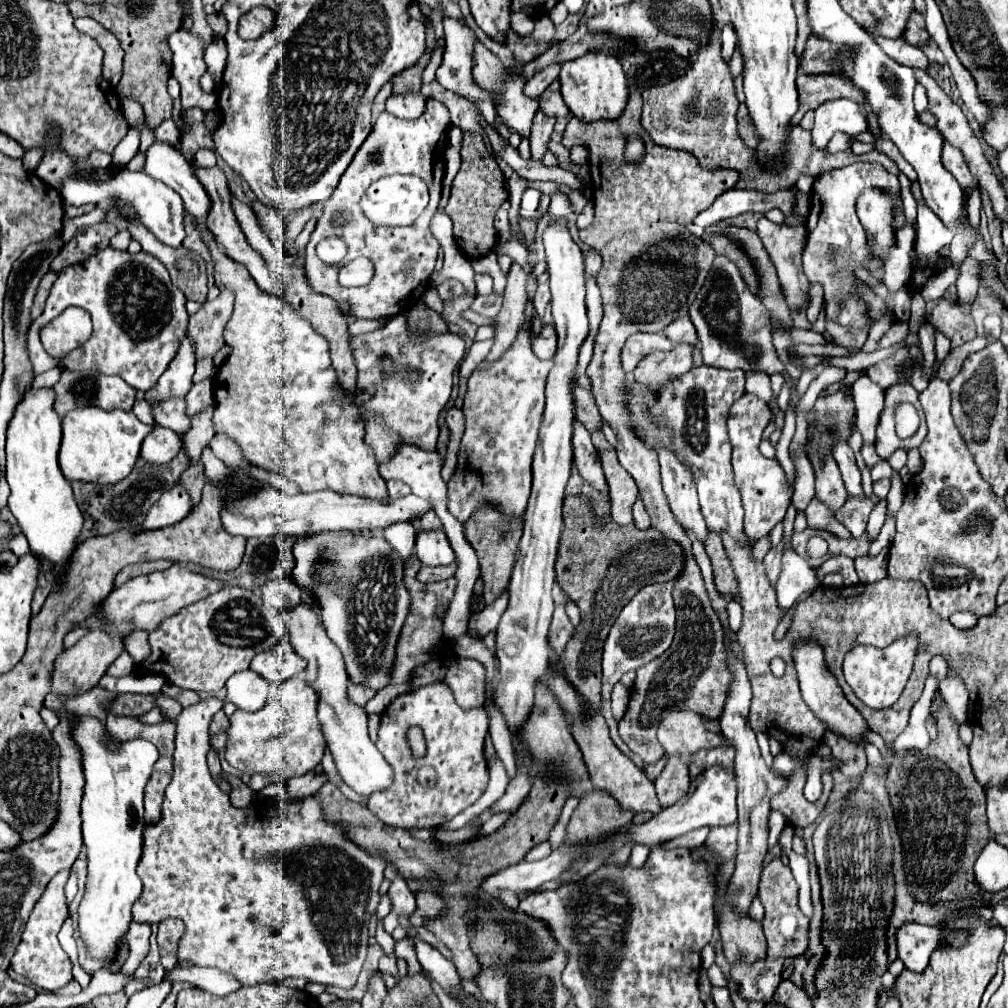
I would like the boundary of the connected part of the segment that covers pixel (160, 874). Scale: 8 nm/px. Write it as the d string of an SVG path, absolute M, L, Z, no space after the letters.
M206 698L200 700L194 706L188 706L180 712L176 726L176 750L174 750L174 776L172 782L166 788L162 814L156 824L144 826L144 846L142 846L142 858L138 864L138 876L142 878L142 894L132 906L132 920L144 922L144 924L158 924L166 918L180 918L186 924L186 936L180 942L178 948L178 960L192 960L196 966L214 966L224 972L234 974L244 986L262 984L262 982L278 982L280 978L288 976L300 976L308 982L320 982L324 986L338 986L338 988L352 988L358 980L358 974L362 970L366 948L368 948L368 924L370 918L380 902L380 884L384 880L384 866L386 858L384 854L370 854L356 842L352 842L344 830L340 830L334 824L328 824L322 812L322 804L318 794L308 798L288 798L274 802L274 816L268 813L266 806L248 806L244 810L230 804L228 792L220 790L220 786L214 782L208 766L206 766L206 754L210 750L210 734L208 726L212 722L212 716L222 710L224 702L218 698Z

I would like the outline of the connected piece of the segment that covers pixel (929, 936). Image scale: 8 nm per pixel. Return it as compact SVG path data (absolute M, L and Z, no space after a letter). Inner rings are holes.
M906 924L902 932L898 932L898 958L910 972L922 974L942 936L946 934L938 926Z

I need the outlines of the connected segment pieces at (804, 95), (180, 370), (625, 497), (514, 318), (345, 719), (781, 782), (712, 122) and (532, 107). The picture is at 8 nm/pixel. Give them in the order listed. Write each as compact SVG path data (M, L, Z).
M800 74L798 94L800 94L800 110L792 118L792 124L798 124L808 110L816 110L820 104L828 100L848 98L852 102L864 102L864 94L860 94L860 88L852 80L846 80L838 74L818 74L818 76Z
M184 336L184 342L180 344L180 350L176 352L174 362L168 366L168 370L160 376L158 386L146 394L150 402L156 400L168 400L172 396L186 396L192 388L192 376L194 376L194 342L190 336Z
M598 430L592 432L592 442L600 454L602 470L610 488L610 504L612 504L612 520L618 524L632 524L632 504L636 502L636 482L632 476L620 466L616 458L616 450L608 444L606 436Z
M512 262L506 278L508 278L508 284L504 290L504 306L494 324L496 338L494 338L494 346L490 354L486 356L488 362L500 358L500 354L504 354L512 346L512 342L518 336L520 324L524 320L524 306L526 306L526 296L528 296L526 294L528 274L516 262Z
M300 602L288 610L282 612L284 626L290 634L290 642L304 660L308 660L304 680L316 688L320 694L318 702L318 718L322 724L322 732L328 744L328 750L334 756L338 774L342 780L362 798L370 798L376 790L386 790L392 784L392 768L382 758L382 754L376 750L374 742L368 738L368 718L364 708L348 702L346 688L348 688L348 674L344 668L344 658L336 644L326 636L318 612L310 606L310 602Z
M726 640L726 650L728 650L728 664L734 674L730 694L724 706L724 712L720 716L720 732L734 742L736 748L736 778L738 778L738 852L736 852L736 868L728 884L726 900L740 912L748 912L752 898L758 894L758 878L762 870L762 858L768 850L768 816L772 812L770 808L770 798L776 796L780 790L788 786L784 778L774 776L768 766L764 764L764 758L760 756L760 748L756 742L756 734L750 728L748 722L748 710L750 710L750 680L746 676L746 668L740 660L736 660L730 652L730 644Z
M716 26L712 38L704 50L698 52L696 62L688 68L686 74L674 78L662 86L650 86L644 90L644 112L642 126L650 134L650 138L664 148L688 150L692 152L702 168L730 168L740 174L740 182L734 188L740 190L760 190L760 192L776 192L782 188L792 188L800 174L808 172L810 176L818 176L820 172L834 170L836 166L854 164L852 150L844 150L838 154L828 154L826 150L818 150L812 146L812 136L808 130L794 126L790 130L788 154L790 164L782 170L782 174L766 174L752 158L752 150L744 146L736 132L736 110L738 100L734 94L734 80L730 76L728 64L720 56L720 40L716 38L720 28Z
M476 42L476 48L473 53L473 69L472 73L476 84L484 90L488 90L490 94L496 94L496 112L498 112L498 118L504 126L508 126L510 130L518 132L522 138L528 138L530 136L530 128L532 128L532 118L538 110L538 98L528 98L524 96L522 88L524 88L524 82L518 74L514 74L514 78L508 78L510 72L508 70L494 70L494 66L502 66L502 62L490 52L486 50L480 42Z

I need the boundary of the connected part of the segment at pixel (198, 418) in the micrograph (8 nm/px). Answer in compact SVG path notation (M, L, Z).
M214 402L206 410L198 412L192 418L192 430L184 438L184 444L186 444L184 452L186 452L188 460L190 460L190 464L200 460L202 446L206 446L212 440L212 436L216 434L214 424L212 424L212 412L214 412Z

